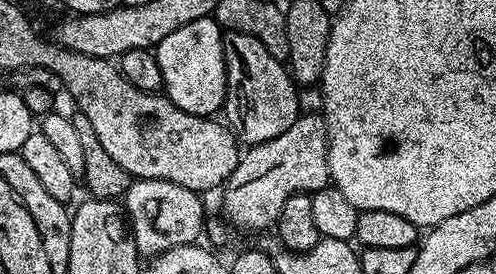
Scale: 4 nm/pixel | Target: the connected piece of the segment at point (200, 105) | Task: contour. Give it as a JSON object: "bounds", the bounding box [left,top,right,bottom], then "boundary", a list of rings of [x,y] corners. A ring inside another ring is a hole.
{"bounds":[154,16,226,117],"boundary":[[[215,16],[194,19],[186,27],[166,35],[154,50],[158,67],[162,67],[163,92],[182,111],[190,111],[195,117],[212,117],[224,108],[226,99],[226,59],[224,58],[224,34]]]}

